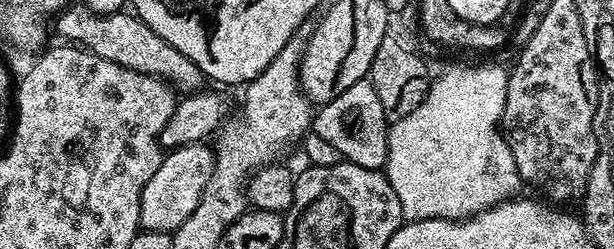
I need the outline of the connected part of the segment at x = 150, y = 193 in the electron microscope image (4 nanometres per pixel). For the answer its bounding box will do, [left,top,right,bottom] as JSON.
[139,144,215,233]

